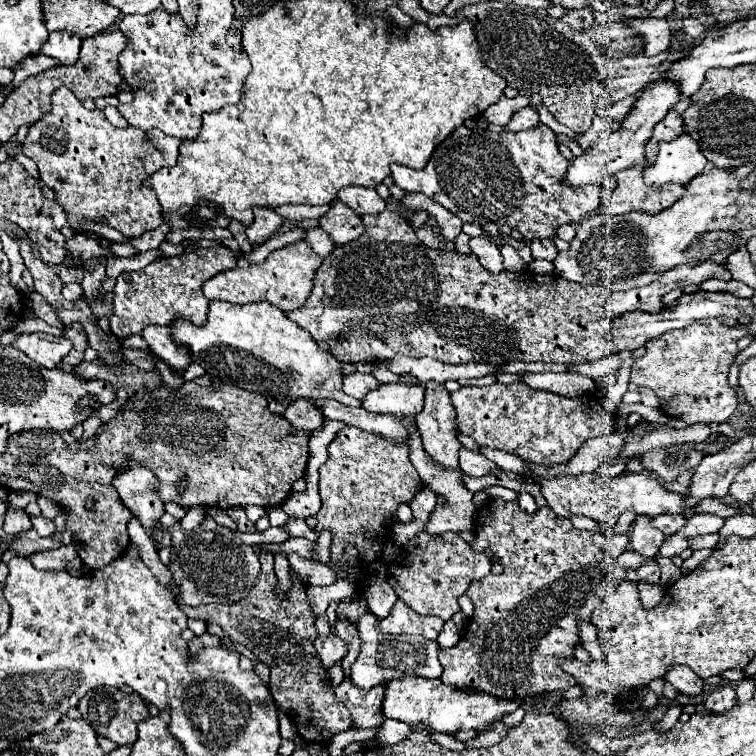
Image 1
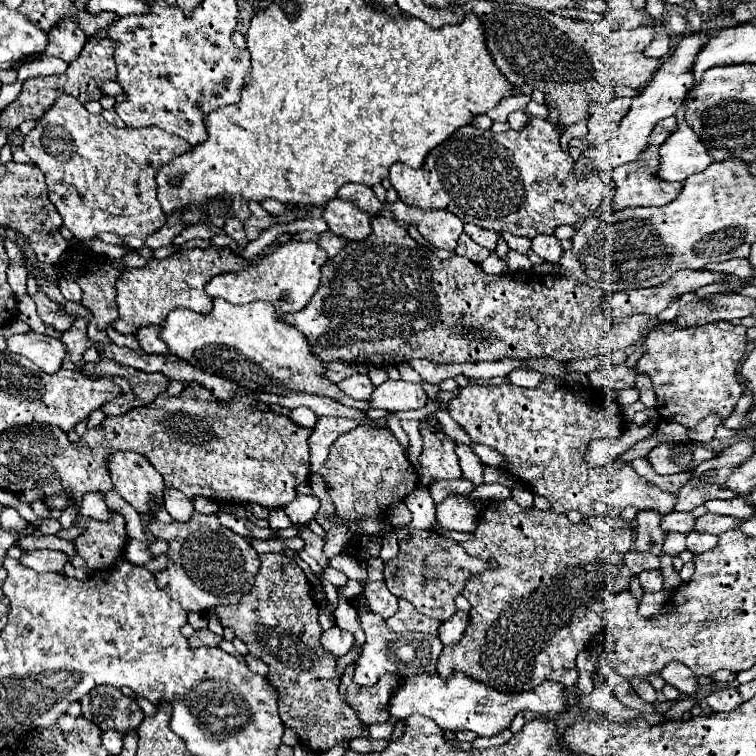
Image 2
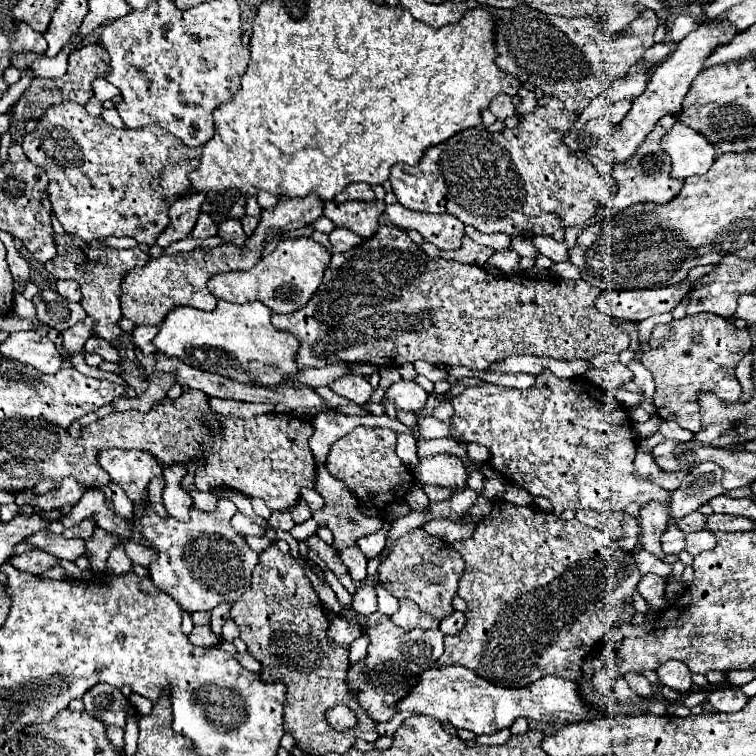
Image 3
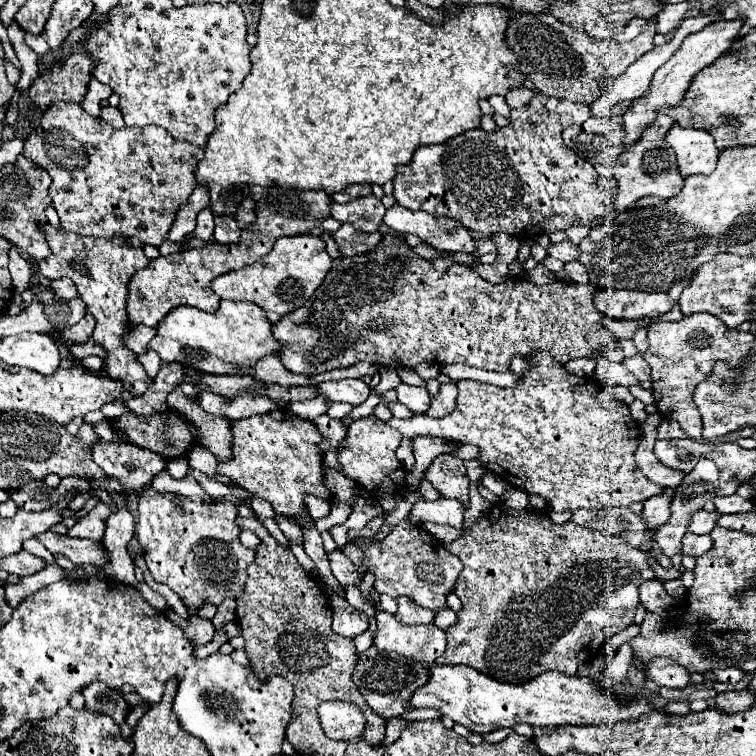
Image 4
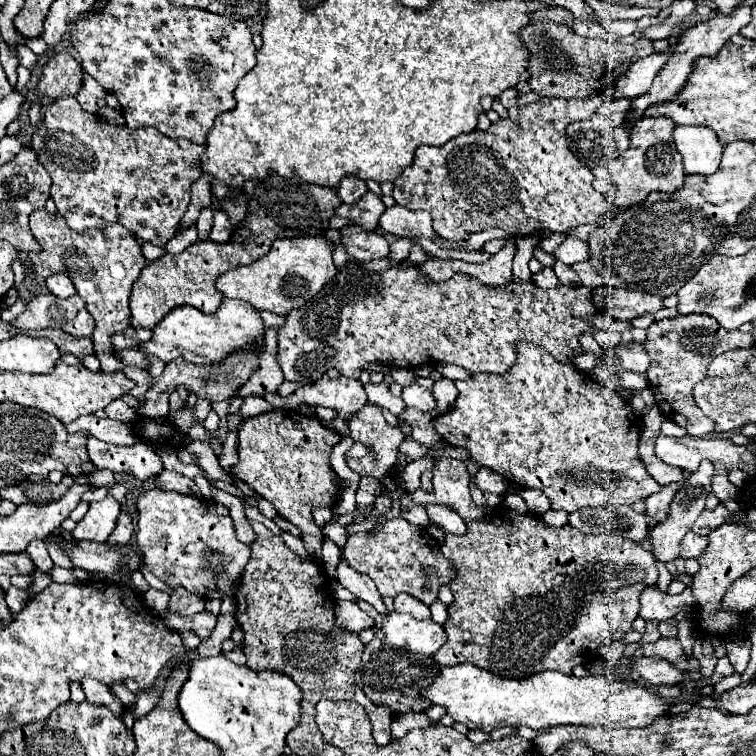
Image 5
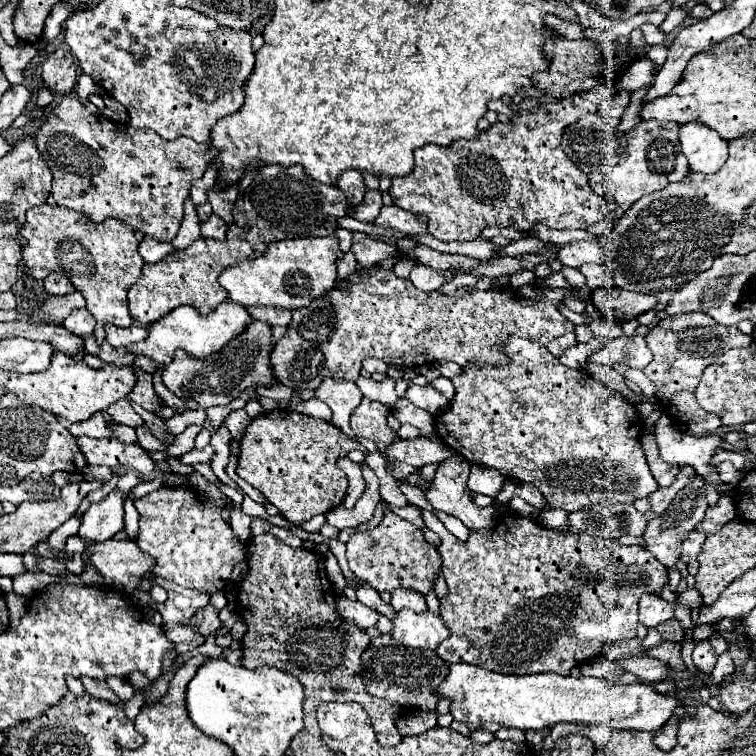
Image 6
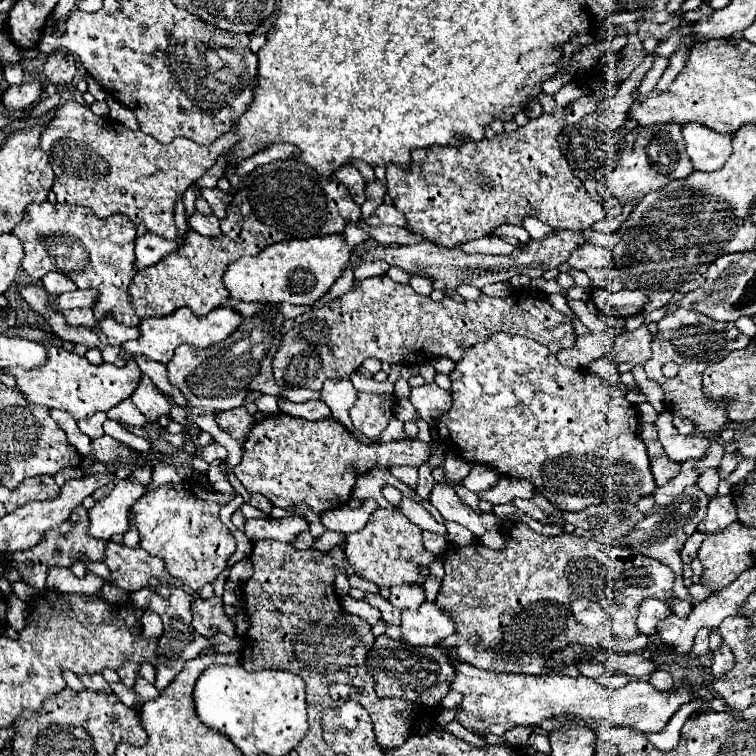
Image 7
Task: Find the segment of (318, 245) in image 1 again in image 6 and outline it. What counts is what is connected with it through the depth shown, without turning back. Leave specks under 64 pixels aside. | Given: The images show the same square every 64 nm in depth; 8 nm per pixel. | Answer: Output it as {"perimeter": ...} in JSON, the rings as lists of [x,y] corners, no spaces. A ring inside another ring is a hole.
{"perimeter":[[[354,232],[352,236],[352,252],[362,266],[372,266],[384,258],[396,256],[396,246],[384,240],[372,238],[364,232]]]}

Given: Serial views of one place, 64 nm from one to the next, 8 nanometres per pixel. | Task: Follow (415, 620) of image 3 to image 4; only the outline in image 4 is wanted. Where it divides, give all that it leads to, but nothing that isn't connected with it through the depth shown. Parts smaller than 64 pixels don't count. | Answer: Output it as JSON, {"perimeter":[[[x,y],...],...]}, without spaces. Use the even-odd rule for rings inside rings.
{"perimeter":[[[406,596],[398,598],[398,610],[396,610],[396,620],[408,626],[414,624],[432,624],[434,622],[434,612],[428,612],[426,608],[420,608],[418,604],[414,604],[412,600],[408,600]]]}

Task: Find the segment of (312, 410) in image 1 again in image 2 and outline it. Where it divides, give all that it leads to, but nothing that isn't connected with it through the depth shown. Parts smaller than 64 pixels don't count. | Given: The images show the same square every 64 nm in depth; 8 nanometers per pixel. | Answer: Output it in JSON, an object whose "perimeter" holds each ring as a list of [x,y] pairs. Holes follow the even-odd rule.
{"perimeter":[[[306,406],[292,408],[292,410],[288,412],[288,418],[290,418],[292,422],[296,422],[298,426],[302,426],[302,428],[314,428],[314,424],[318,422],[318,416],[316,416],[310,408],[306,408]]]}

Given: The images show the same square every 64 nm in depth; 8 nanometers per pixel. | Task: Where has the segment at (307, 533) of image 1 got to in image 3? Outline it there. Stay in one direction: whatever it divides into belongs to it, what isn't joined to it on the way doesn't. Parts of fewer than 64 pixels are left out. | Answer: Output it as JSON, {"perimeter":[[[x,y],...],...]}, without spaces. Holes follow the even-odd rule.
{"perimeter":[[[314,534],[314,536],[308,536],[308,538],[306,538],[306,544],[308,544],[308,548],[310,548],[312,552],[316,552],[316,554],[320,556],[320,560],[326,562],[326,566],[328,566],[336,576],[346,574],[346,568],[342,566],[338,554],[336,554],[324,540],[320,540],[316,534]]]}

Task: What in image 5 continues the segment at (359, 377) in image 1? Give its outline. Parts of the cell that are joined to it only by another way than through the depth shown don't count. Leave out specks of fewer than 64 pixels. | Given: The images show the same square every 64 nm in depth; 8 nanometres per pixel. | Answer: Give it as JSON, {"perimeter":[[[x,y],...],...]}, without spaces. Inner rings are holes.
{"perimeter":[[[342,376],[338,380],[322,378],[314,386],[298,388],[290,396],[266,394],[266,396],[261,397],[266,398],[274,408],[284,408],[284,410],[292,410],[302,402],[334,408],[334,410],[338,410],[338,418],[332,420],[332,424],[336,428],[340,428],[340,434],[348,432],[348,428],[344,424],[346,414],[358,412],[368,402],[368,396],[366,396],[362,382],[354,380],[354,378],[346,378],[346,376]]]}

